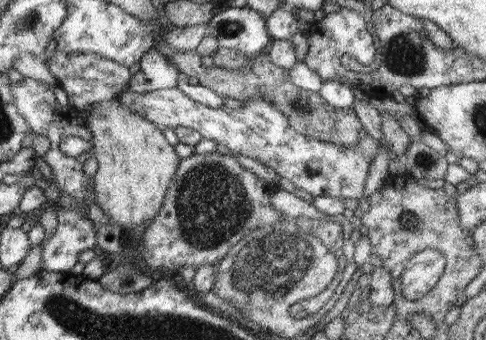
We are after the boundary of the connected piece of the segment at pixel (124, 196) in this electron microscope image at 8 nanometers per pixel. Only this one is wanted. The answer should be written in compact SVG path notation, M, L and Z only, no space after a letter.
M108 100L93 104L92 118L90 118L90 131L93 138L90 143L93 156L98 161L98 169L94 179L95 203L110 219L112 225L128 229L139 225L148 227L161 210L168 186L176 174L181 158L176 154L162 130L151 121L144 119L137 111L121 104L121 101Z

